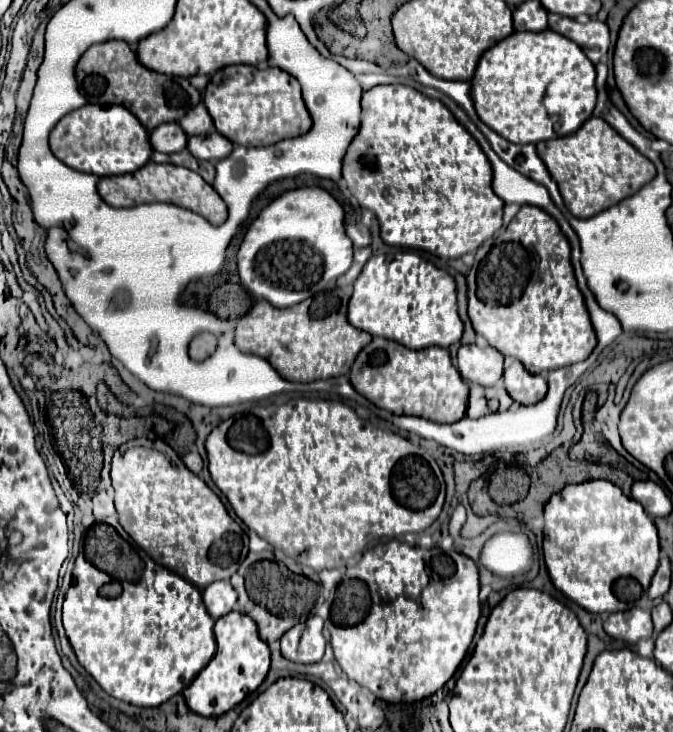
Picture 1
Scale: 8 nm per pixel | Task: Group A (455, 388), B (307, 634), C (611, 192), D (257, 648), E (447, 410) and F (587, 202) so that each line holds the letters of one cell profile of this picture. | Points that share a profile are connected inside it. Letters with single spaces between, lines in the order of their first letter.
A E
B
C F
D

